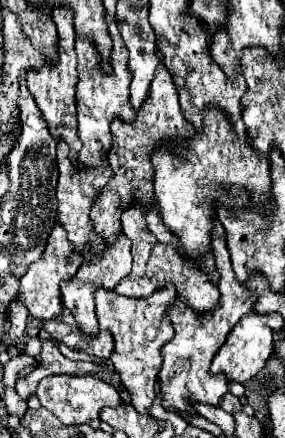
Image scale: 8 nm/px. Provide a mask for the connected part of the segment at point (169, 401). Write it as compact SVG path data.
M215 223L215 229L213 229L213 249L215 249L217 269L221 275L219 305L209 315L197 317L187 303L177 299L175 307L171 307L171 311L169 311L169 319L173 323L175 337L167 343L167 347L163 347L163 367L157 375L157 381L159 381L159 393L161 393L161 407L175 415L181 415L181 413L199 415L195 411L195 407L191 407L191 403L207 403L207 405L219 407L223 395L229 393L229 379L225 375L211 375L209 373L211 361L213 361L215 353L219 351L219 347L225 343L227 333L235 327L235 323L239 323L239 319L243 315L249 315L253 311L253 305L257 301L257 295L253 291L249 291L247 287L239 285L235 279L221 223Z

